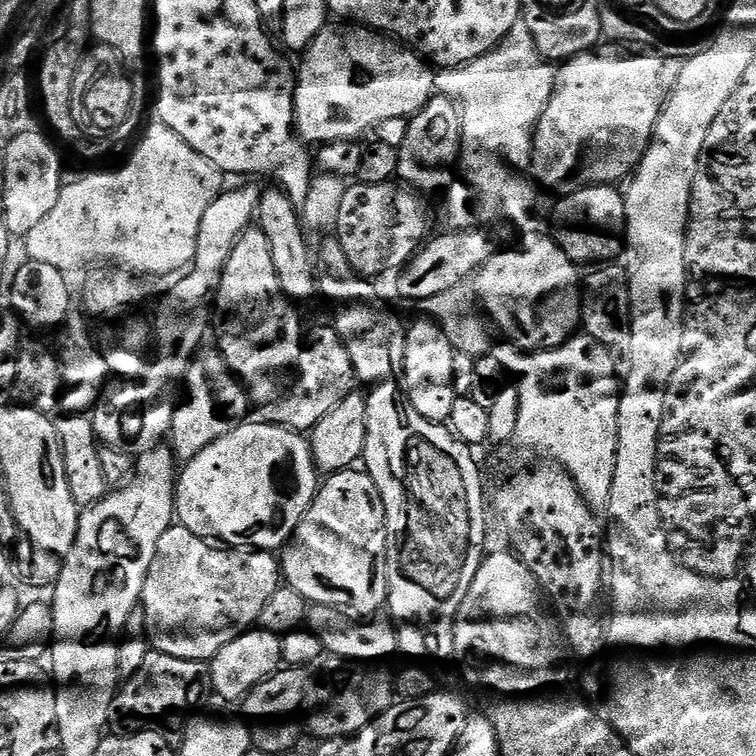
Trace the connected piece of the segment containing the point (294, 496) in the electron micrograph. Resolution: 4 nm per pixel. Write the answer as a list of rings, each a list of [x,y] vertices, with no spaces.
[[[271,422],[252,423],[239,424],[230,430],[230,434],[222,434],[218,442],[210,442],[210,446],[206,446],[198,458],[187,461],[179,469],[175,519],[179,527],[190,530],[203,540],[219,542],[236,550],[275,553],[292,539],[296,527],[312,505],[318,491],[318,469],[307,435]]]

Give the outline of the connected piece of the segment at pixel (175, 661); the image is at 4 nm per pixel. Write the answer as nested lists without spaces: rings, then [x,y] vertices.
[[[149,651],[144,665],[116,689],[108,719],[111,731],[116,734],[161,732],[169,738],[183,737],[190,717],[197,711],[195,708],[210,696],[211,683],[212,675],[208,673],[205,661],[174,658],[170,654]]]

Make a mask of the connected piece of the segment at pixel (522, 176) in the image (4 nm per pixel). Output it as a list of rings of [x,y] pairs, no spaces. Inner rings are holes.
[[[517,22],[511,30],[504,35],[504,39],[492,48],[486,54],[482,54],[478,59],[472,60],[469,64],[461,64],[458,68],[449,68],[441,71],[436,77],[436,87],[443,95],[455,98],[462,109],[462,142],[460,143],[460,163],[458,165],[458,176],[464,179],[464,184],[460,182],[453,183],[452,187],[447,189],[448,196],[448,220],[453,229],[461,228],[478,228],[481,226],[492,226],[495,220],[524,220],[532,212],[532,207],[536,204],[536,192],[538,193],[538,185],[530,175],[534,165],[532,162],[532,143],[536,137],[536,127],[542,118],[542,114],[546,110],[546,106],[550,102],[550,94],[554,90],[554,82],[556,81],[556,68],[545,57],[540,55],[540,51],[536,49],[534,38],[530,34],[530,30],[523,22]]]

